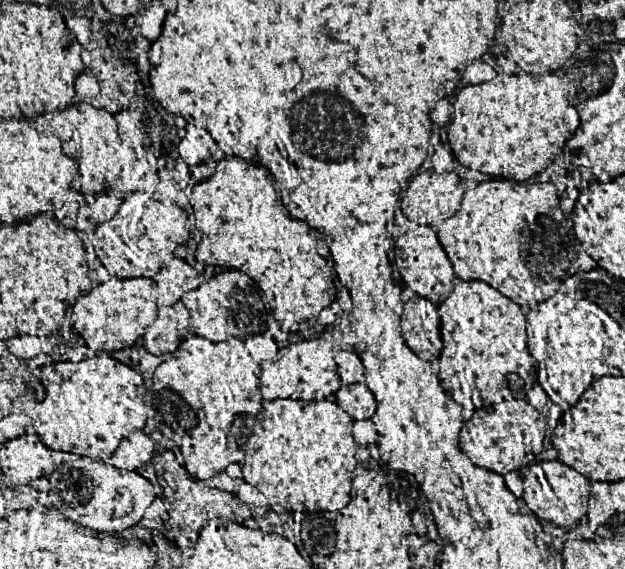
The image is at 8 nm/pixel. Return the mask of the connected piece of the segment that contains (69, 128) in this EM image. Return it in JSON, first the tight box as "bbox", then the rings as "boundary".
{"bbox":[50,103,122,193],"boundary":[[[90,103],[68,105],[50,121],[50,129],[62,139],[62,149],[78,161],[78,183],[84,193],[100,193],[120,179],[122,145],[118,141],[118,125],[114,117]]]}

